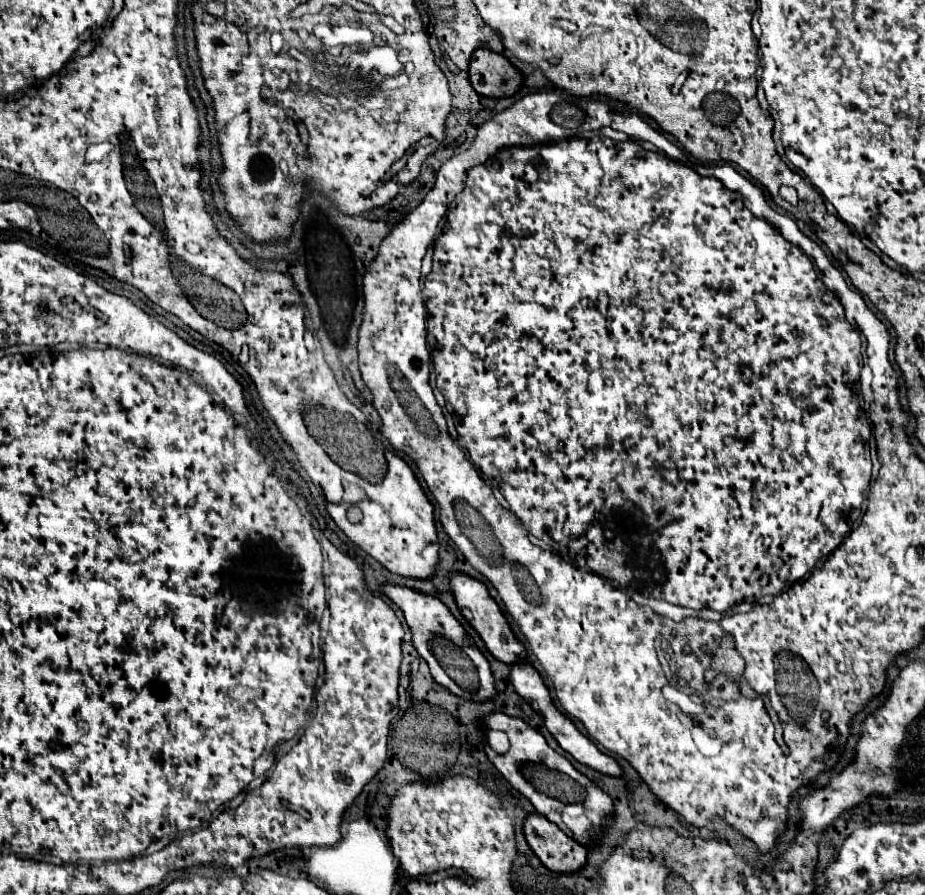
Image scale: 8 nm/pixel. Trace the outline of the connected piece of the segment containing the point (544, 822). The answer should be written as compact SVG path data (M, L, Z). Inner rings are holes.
M538 812L526 816L524 836L540 862L554 872L576 872L586 862L586 848Z

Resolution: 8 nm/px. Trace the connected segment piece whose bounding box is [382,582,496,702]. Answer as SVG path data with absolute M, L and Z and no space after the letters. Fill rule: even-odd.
M384 582L384 584L382 584L382 594L386 594L386 596L388 596L388 598L390 598L390 600L404 612L404 618L406 618L410 630L412 630L412 644L414 644L416 652L428 662L428 666L430 666L430 674L432 674L432 678L434 678L438 684L442 684L444 688L448 688L452 694L458 694L458 696L462 696L462 698L476 700L476 702L480 702L480 700L488 700L488 698L492 698L492 696L496 694L494 678L492 678L490 664L488 664L486 656L476 648L476 644L472 642L472 638L466 634L466 630L464 630L464 628L460 626L460 622L452 616L452 612L442 604L440 598L430 596L430 594L424 594L424 592L418 592L418 590L414 590L414 588L398 586L398 584L392 584L392 582ZM434 634L442 634L444 638L452 640L456 646L460 646L460 648L470 656L470 660L472 660L474 666L478 668L478 676L480 676L480 686L478 686L476 692L468 692L468 690L460 688L460 686L458 686L458 684L456 684L456 682L454 682L454 680L440 668L440 664L436 662L436 658L432 656L432 652L430 652L430 648L428 648L428 642L434 638Z

